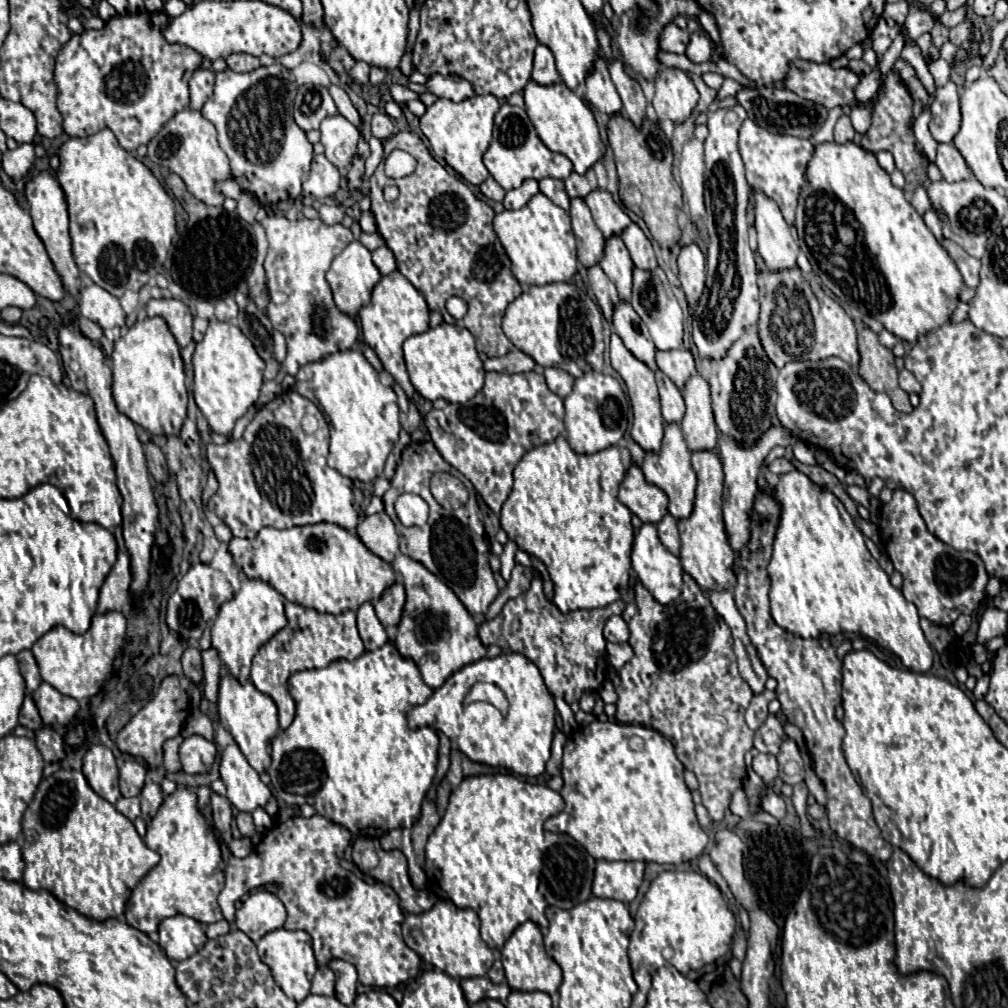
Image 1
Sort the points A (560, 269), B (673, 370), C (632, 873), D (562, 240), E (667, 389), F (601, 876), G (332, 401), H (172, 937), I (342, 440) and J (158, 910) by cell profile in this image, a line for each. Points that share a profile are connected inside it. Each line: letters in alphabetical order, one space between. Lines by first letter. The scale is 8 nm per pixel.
A D
B
C F
E
G I
H
J

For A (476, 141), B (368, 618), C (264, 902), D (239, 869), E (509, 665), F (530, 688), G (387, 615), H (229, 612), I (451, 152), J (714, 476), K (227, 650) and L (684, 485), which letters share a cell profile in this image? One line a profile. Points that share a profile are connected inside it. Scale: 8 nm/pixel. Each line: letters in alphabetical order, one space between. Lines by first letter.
A I
B
C
D
E F
G
H K
J
L

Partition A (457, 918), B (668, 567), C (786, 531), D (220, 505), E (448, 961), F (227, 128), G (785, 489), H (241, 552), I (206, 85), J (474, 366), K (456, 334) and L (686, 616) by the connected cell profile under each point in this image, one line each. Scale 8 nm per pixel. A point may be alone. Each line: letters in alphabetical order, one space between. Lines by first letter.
A E
B
C G
D
F
H
I
J K
L

